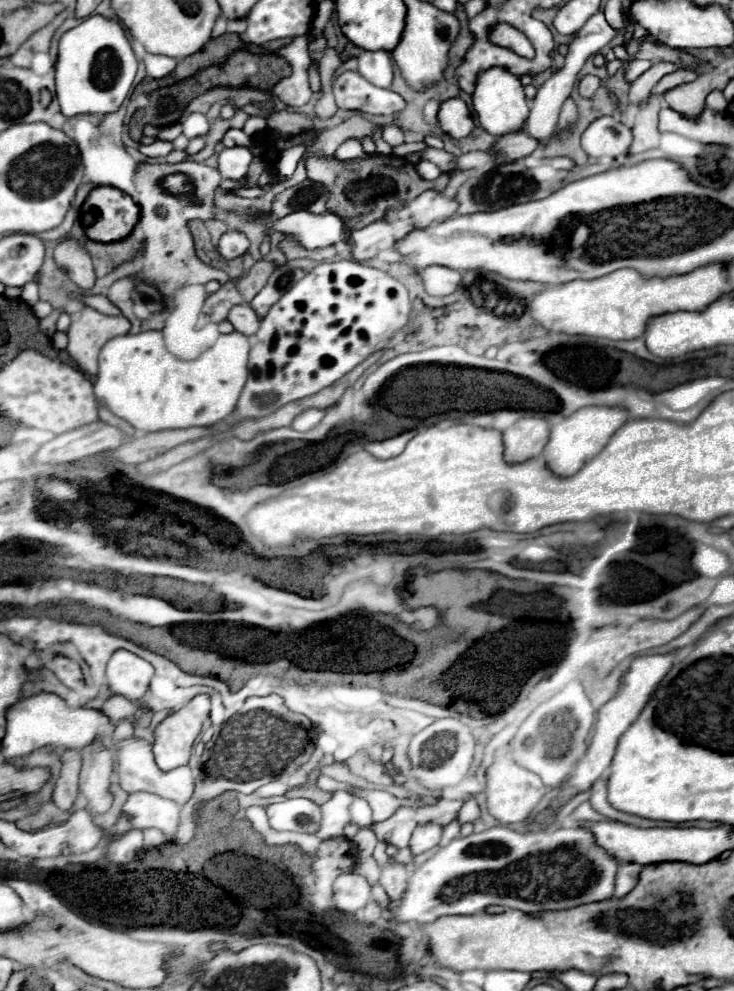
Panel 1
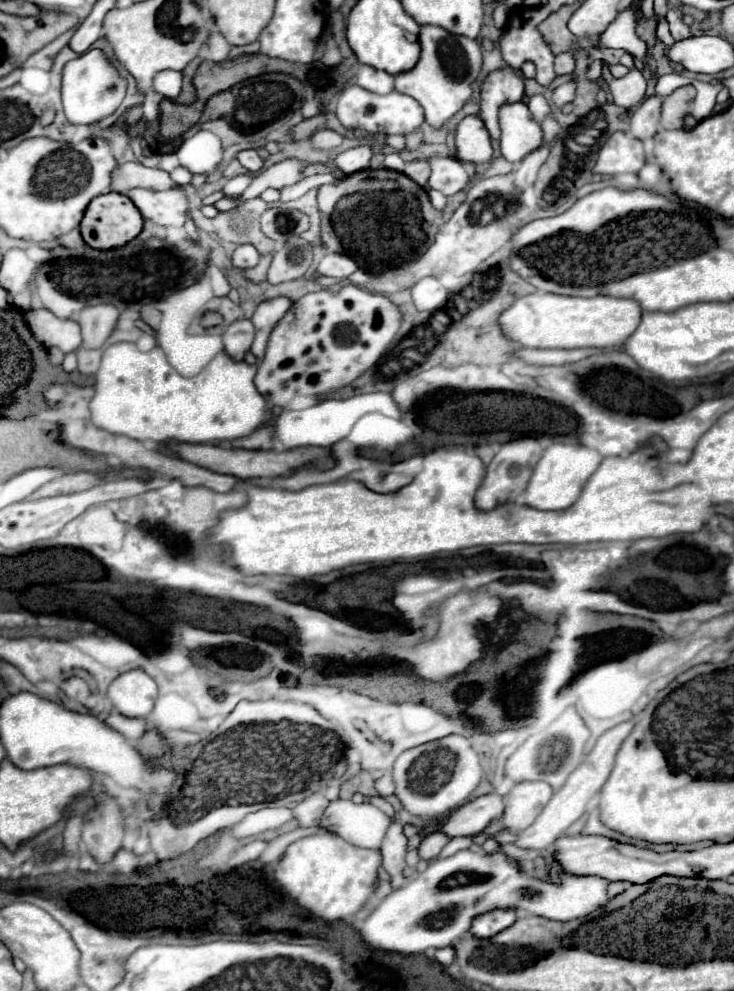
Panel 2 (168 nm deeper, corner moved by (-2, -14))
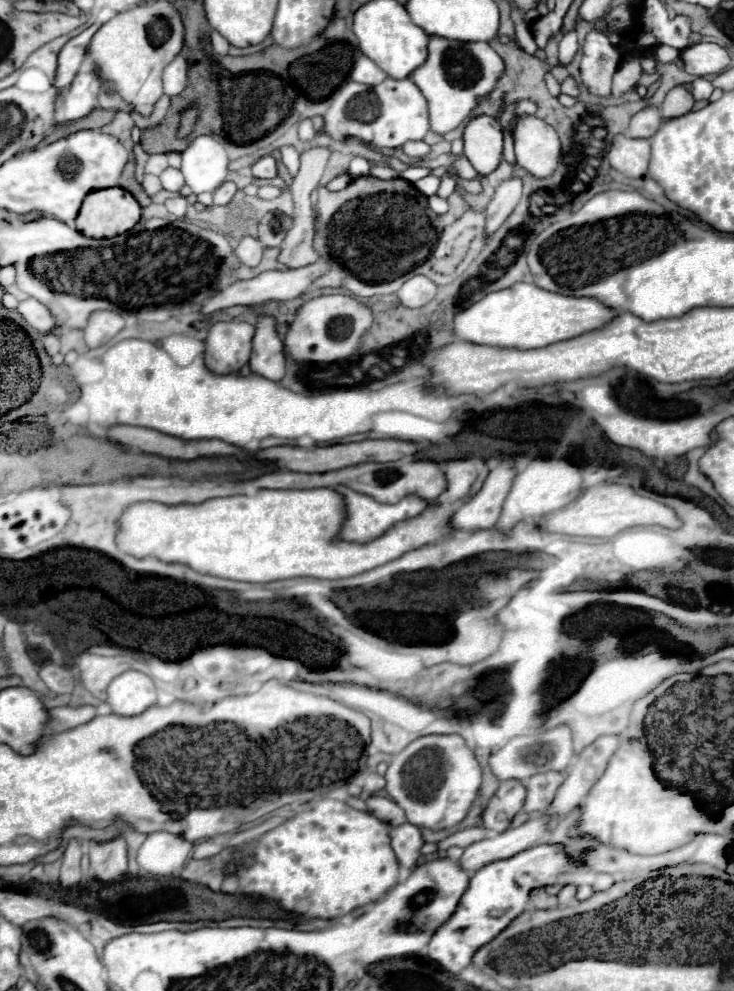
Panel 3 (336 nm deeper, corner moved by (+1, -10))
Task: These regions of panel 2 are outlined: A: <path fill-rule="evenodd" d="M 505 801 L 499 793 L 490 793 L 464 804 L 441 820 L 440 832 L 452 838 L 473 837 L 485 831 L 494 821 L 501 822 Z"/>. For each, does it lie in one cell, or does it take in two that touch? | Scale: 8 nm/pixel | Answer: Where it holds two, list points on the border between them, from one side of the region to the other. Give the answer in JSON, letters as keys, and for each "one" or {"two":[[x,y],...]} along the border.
{"A":"one"}

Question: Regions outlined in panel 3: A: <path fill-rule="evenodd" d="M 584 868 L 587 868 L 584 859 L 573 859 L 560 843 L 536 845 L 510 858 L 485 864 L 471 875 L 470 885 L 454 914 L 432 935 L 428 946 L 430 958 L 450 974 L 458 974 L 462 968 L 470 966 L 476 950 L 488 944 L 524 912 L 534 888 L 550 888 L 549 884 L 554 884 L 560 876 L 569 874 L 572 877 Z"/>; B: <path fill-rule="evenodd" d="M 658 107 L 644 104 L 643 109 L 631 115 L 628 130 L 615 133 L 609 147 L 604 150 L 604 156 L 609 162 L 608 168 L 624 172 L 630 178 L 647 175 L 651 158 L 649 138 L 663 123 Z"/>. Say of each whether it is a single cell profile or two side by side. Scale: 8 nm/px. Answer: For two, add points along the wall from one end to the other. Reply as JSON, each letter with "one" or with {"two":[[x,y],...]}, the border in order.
{"A":"one","B":{"two":[[624,132],[630,137],[648,139]]}}

